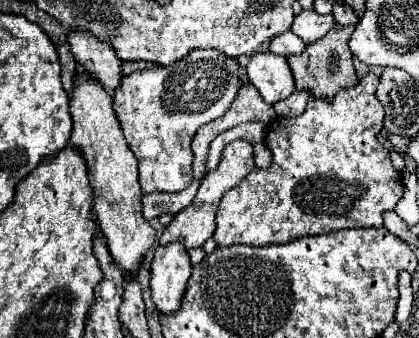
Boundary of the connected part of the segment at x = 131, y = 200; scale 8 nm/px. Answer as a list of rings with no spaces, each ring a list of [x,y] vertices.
[[[80,71],[70,99],[70,113],[74,121],[70,141],[86,161],[88,179],[94,191],[94,215],[98,225],[124,275],[136,275],[144,253],[154,241],[154,229],[142,217],[142,191],[138,185],[136,157],[122,135],[120,123],[112,109],[112,97],[104,91],[104,87],[96,85],[94,79]]]

